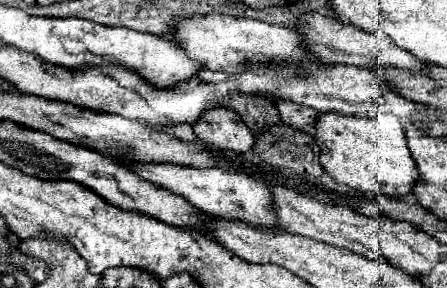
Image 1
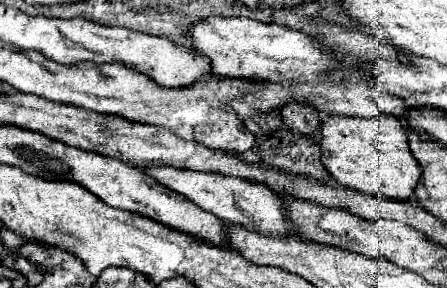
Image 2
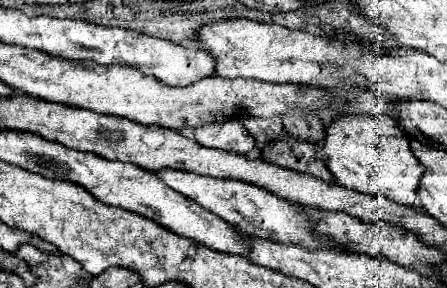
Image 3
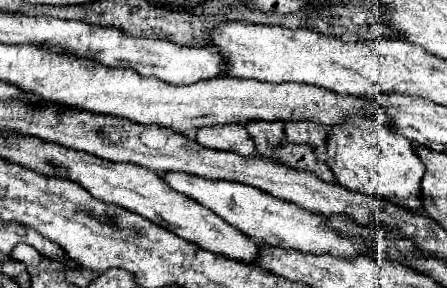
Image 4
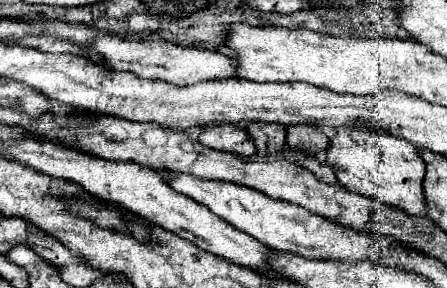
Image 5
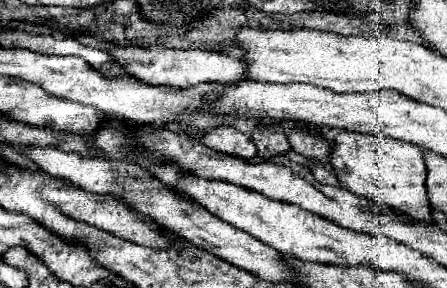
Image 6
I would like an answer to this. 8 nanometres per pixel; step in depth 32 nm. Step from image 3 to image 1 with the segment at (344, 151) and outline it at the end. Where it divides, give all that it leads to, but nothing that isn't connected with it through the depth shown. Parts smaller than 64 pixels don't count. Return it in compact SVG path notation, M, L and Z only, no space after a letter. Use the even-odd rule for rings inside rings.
M326 112L316 122L316 142L322 150L320 164L338 184L356 192L402 198L412 192L418 168L410 156L404 126L396 116L356 118Z

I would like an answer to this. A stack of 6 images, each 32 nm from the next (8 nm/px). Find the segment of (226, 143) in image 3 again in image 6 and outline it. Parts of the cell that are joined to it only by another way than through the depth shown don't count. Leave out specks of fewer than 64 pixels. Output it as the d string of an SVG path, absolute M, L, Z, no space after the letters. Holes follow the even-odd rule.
M232 126L214 128L212 132L208 132L208 136L204 136L202 144L212 148L214 152L222 152L228 156L244 158L244 160L252 160L258 154L250 134L244 134Z

